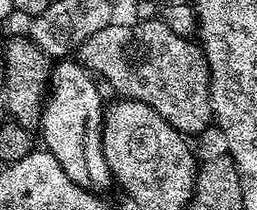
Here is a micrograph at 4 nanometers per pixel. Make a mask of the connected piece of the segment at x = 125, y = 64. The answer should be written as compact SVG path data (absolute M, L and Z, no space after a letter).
M161 19L140 21L137 25L113 23L102 27L102 31L90 35L90 39L82 43L78 57L89 73L95 75L101 82L108 81L109 87L117 89L120 92L117 94L121 98L141 101L154 107L154 111L158 111L158 115L162 115L162 119L166 119L170 127L174 127L180 133L193 135L192 133L200 133L207 125L213 124L210 67L206 55L195 40L174 35Z

